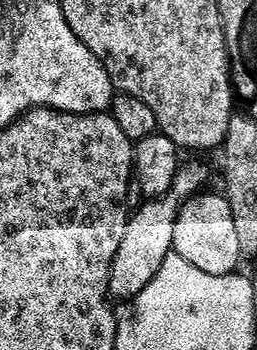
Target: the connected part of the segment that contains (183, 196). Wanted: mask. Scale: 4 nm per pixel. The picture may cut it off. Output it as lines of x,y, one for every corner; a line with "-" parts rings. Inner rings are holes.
183,162
176,173
176,181
158,199
143,202
138,212
131,214
126,221
124,237
120,241
120,249
116,249
116,257
110,270
110,295
113,298
132,301
141,291
148,287
152,277
160,271
160,265
172,254
174,249
174,230
178,220
178,212
189,199
203,190
210,171
202,163

